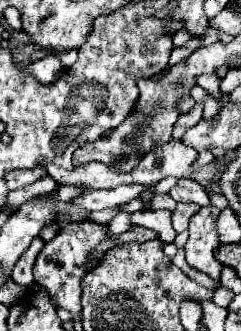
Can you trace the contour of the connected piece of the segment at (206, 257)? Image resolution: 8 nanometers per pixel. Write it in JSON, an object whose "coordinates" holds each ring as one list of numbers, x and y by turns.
{"coordinates":[[203,207,197,215,191,217,189,239,185,245,185,261,193,269,209,275,219,287,219,273,223,265,215,259,215,251,219,249,219,237,215,229,217,213,219,211,215,207]]}

